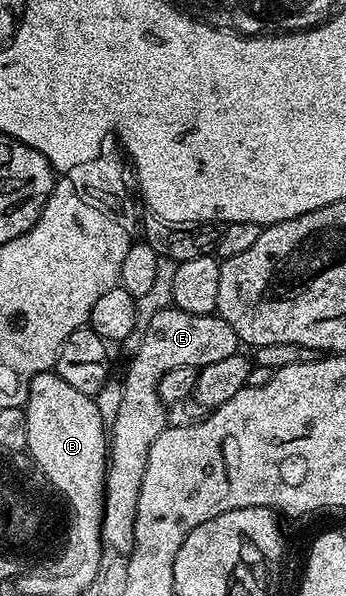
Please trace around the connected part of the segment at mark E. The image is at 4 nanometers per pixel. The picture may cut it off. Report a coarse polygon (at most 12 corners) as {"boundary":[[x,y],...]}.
{"boundary":[[217,313],[151,315],[107,437],[101,540],[135,543],[147,455],[167,428],[159,381],[238,352]]}

